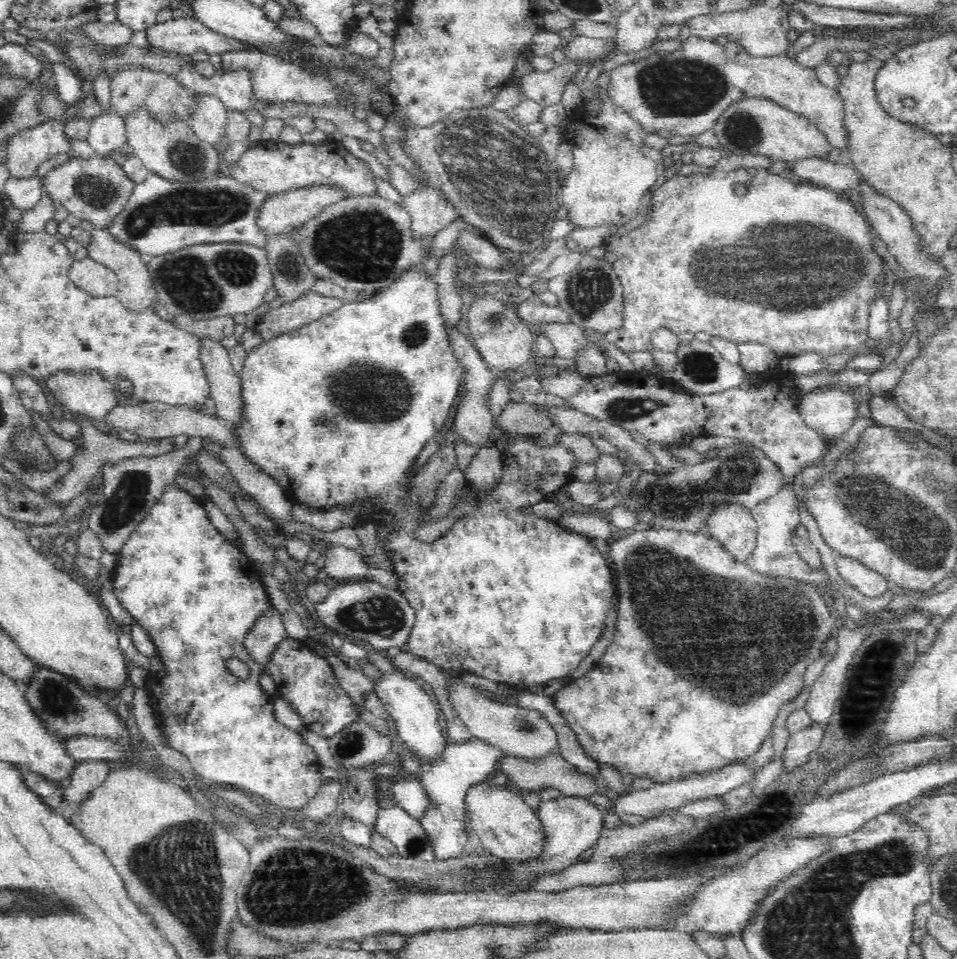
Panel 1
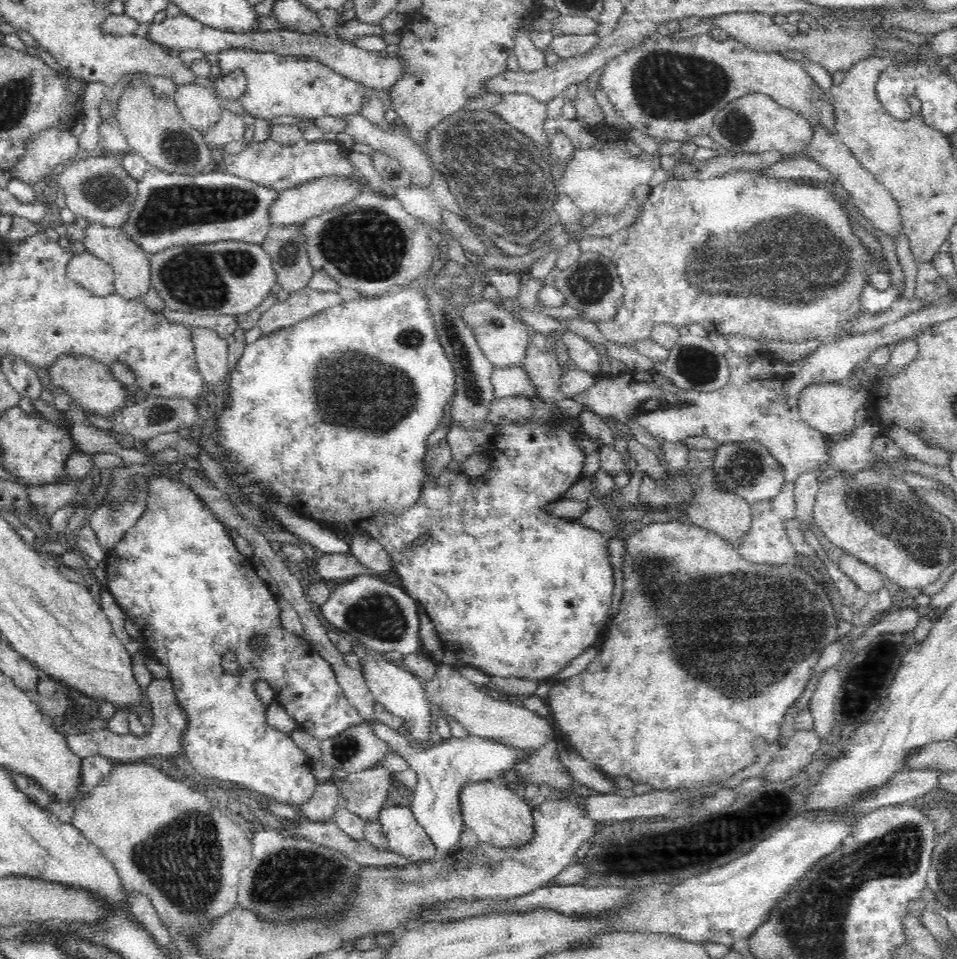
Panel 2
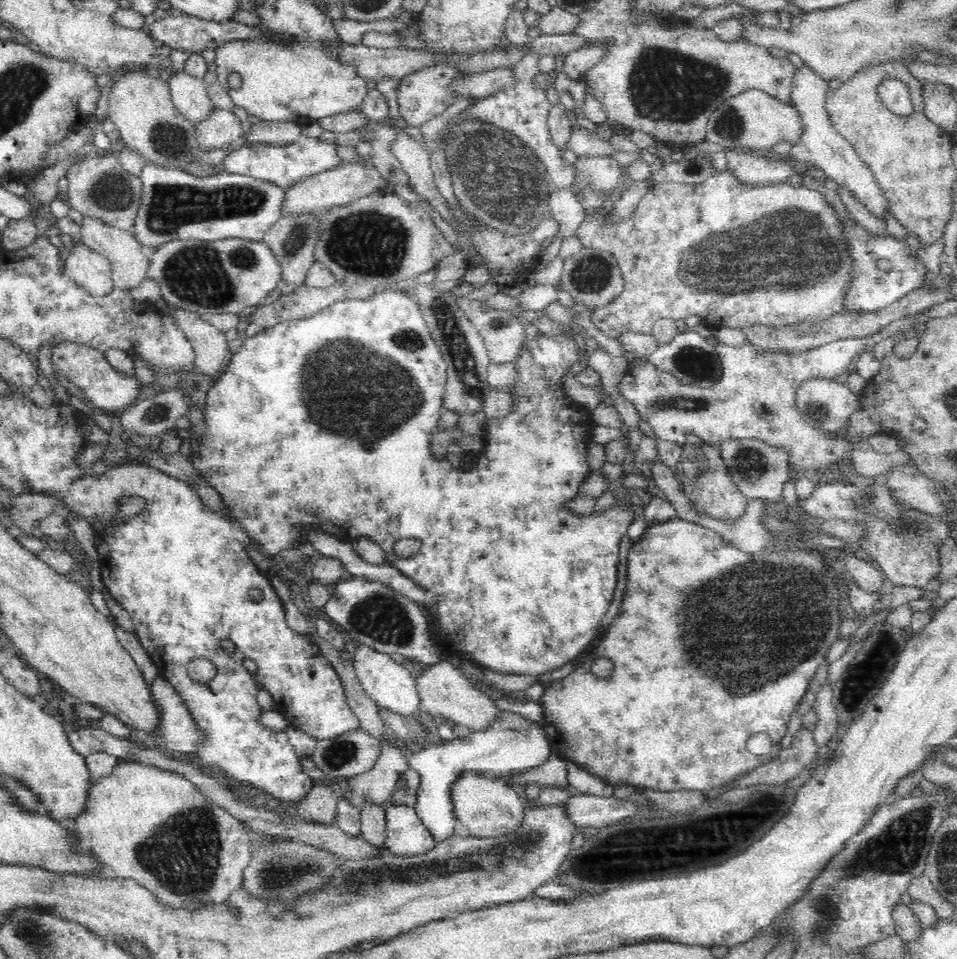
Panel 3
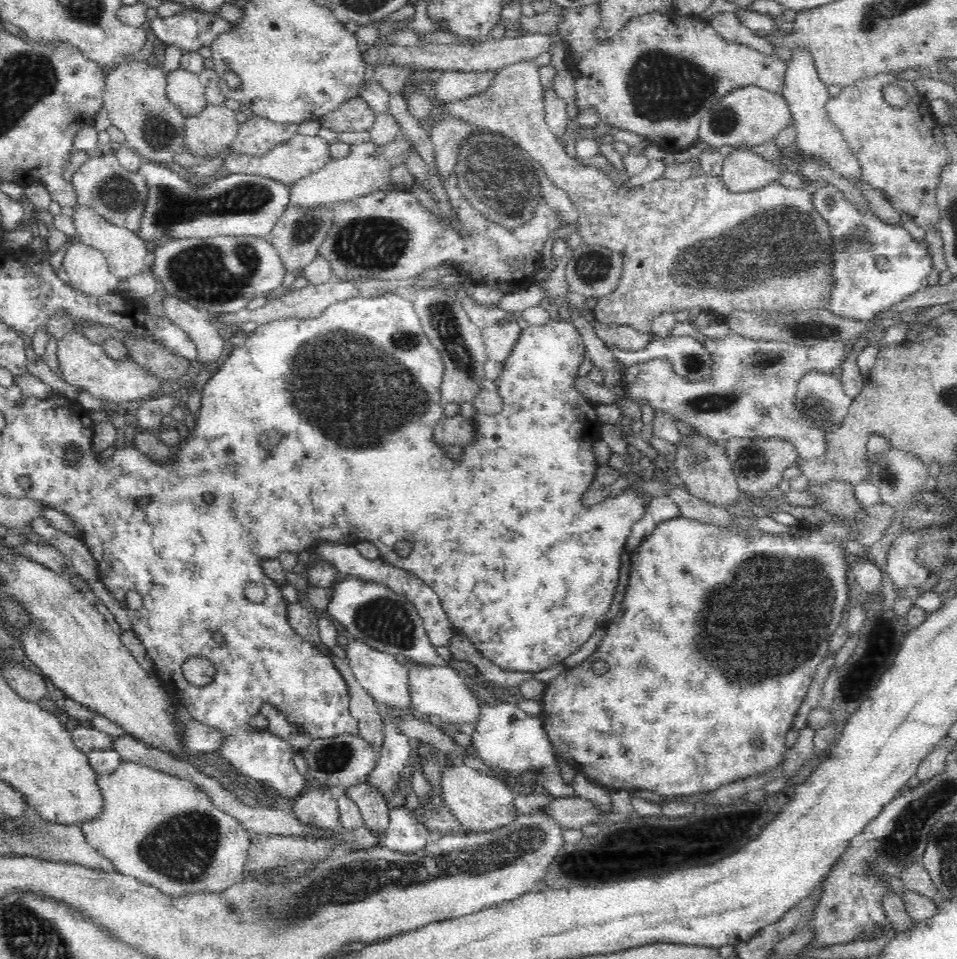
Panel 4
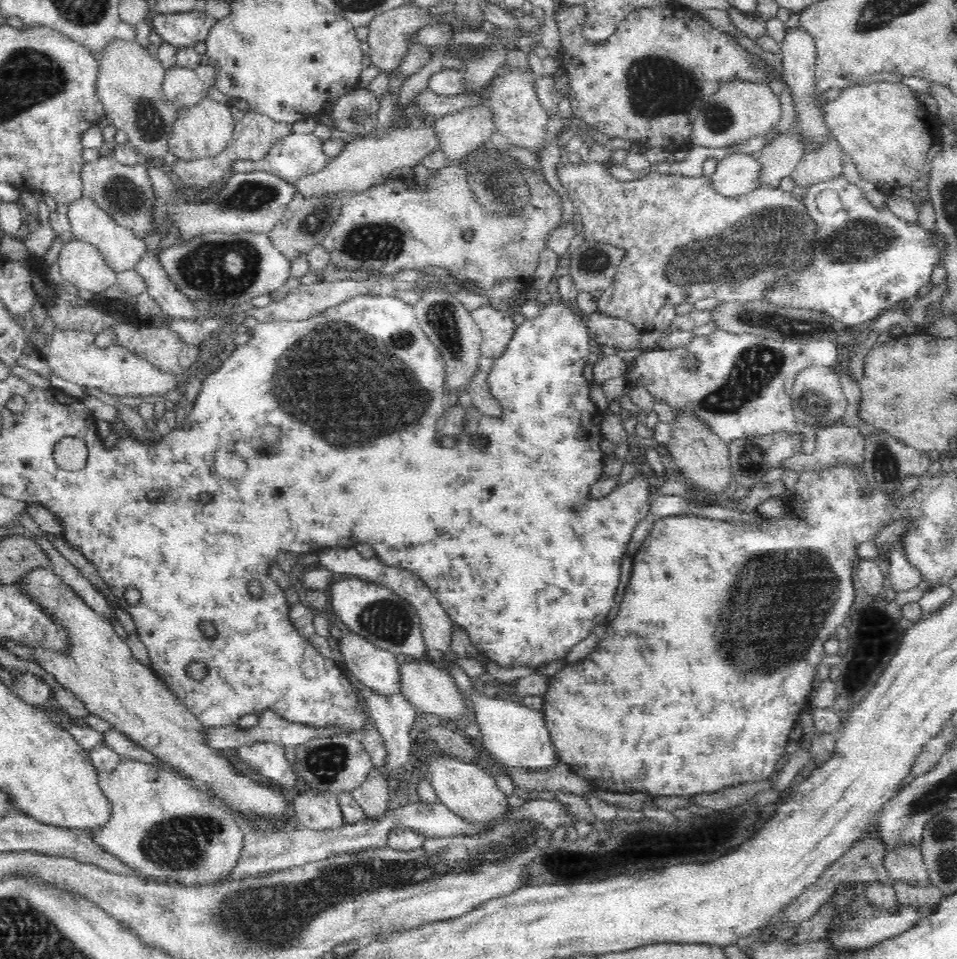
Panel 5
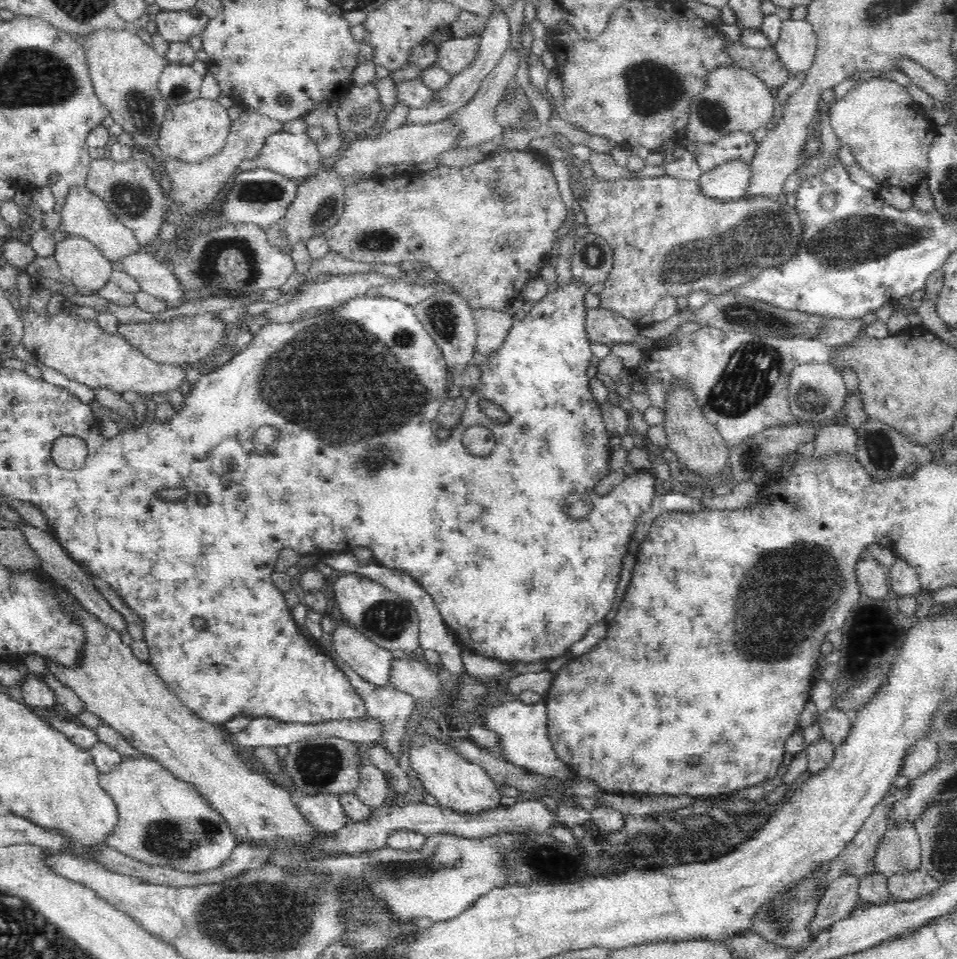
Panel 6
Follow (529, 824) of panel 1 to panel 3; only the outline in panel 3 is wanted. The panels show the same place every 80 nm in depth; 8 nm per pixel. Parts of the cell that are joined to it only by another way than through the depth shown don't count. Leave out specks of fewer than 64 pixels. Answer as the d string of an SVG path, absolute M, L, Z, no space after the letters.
M464 774L454 783L451 795L457 821L468 828L472 837L503 837L515 833L523 825L526 808L506 778Z

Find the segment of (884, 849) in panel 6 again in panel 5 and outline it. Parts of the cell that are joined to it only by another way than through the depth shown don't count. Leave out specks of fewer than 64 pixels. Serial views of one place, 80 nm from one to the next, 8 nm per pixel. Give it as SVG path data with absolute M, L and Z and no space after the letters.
M896 847L886 856L884 866L892 879L918 887L929 887L931 878L923 861L921 848Z

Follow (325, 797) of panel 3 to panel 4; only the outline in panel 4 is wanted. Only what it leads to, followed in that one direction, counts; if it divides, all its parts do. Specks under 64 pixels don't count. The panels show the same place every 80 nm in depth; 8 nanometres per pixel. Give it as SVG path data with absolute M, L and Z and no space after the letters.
M310 788L294 800L293 813L297 819L314 828L335 830L339 828L339 808L333 788Z

